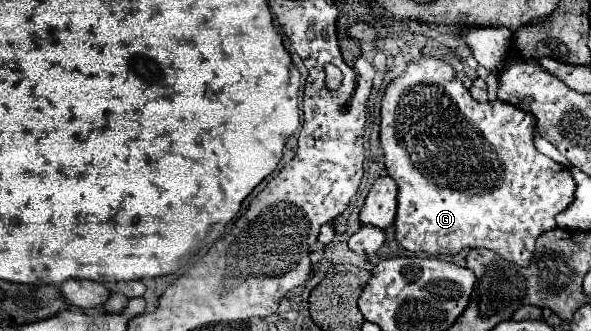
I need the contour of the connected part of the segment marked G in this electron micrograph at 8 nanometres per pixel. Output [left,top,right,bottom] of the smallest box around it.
[381,55,575,267]

